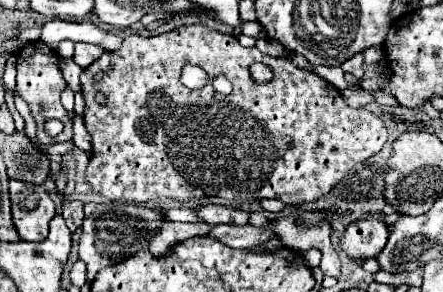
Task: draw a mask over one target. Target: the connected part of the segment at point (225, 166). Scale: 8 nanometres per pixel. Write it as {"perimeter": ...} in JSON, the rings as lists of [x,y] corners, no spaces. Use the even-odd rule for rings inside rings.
{"perimeter":[[[182,25],[170,33],[162,33],[158,37],[138,37],[138,35],[128,35],[122,41],[122,47],[114,53],[104,51],[90,67],[86,67],[80,75],[82,81],[82,95],[86,99],[86,111],[84,111],[84,123],[88,127],[88,133],[92,135],[92,157],[90,157],[90,165],[86,169],[88,181],[94,187],[94,191],[106,199],[124,199],[124,201],[134,201],[134,203],[142,203],[142,201],[150,201],[154,197],[160,199],[176,199],[176,201],[188,201],[188,199],[200,199],[200,197],[224,197],[228,201],[260,201],[260,199],[280,199],[286,205],[300,205],[300,203],[310,203],[320,199],[322,195],[326,195],[356,163],[362,163],[364,159],[372,157],[374,153],[378,153],[386,139],[388,139],[388,131],[382,123],[380,117],[376,117],[374,113],[370,113],[366,107],[362,109],[352,109],[344,103],[340,91],[336,87],[332,87],[326,79],[318,77],[316,73],[298,69],[292,65],[290,59],[280,59],[280,57],[270,57],[260,53],[256,47],[242,47],[238,43],[236,37],[232,35],[224,35],[218,31],[208,29],[206,25]],[[186,63],[198,65],[202,67],[208,75],[224,75],[230,83],[232,83],[232,93],[230,95],[220,95],[212,89],[212,83],[208,83],[204,89],[188,89],[182,85],[180,81],[180,71]],[[252,63],[266,63],[272,67],[274,71],[274,79],[266,85],[254,83],[250,79],[250,71],[248,67]],[[98,71],[106,71],[106,75],[100,81],[94,81],[94,75]],[[96,93],[104,93],[108,103],[102,107],[96,103]]]}

